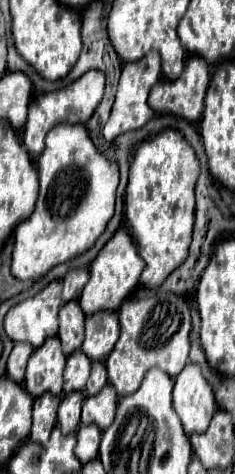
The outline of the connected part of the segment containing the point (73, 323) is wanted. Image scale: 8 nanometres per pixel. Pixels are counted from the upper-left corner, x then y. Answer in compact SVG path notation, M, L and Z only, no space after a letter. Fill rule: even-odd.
M72 300L60 308L58 338L62 340L62 350L66 356L76 352L84 342L84 318L86 316L76 300Z

